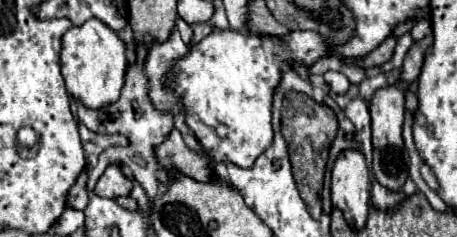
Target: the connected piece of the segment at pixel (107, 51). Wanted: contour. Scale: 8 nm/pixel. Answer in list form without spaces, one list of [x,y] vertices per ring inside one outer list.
[[[92,17],[80,27],[70,27],[62,37],[62,75],[66,89],[86,107],[102,109],[116,103],[124,87],[126,45],[114,29],[108,29],[100,19]]]

